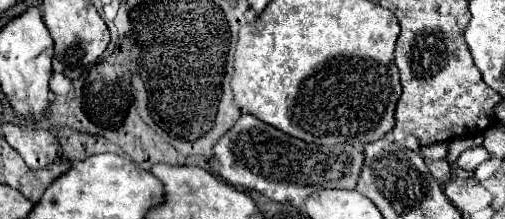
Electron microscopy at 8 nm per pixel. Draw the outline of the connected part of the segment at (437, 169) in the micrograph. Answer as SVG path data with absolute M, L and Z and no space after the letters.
M435 160L429 162L429 170L435 178L439 178L439 182L449 182L451 180L451 164L447 160Z

